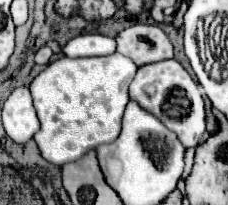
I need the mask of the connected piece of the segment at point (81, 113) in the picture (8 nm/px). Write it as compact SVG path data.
M120 53L88 59L60 57L48 63L30 83L30 93L40 119L40 131L34 135L34 141L42 157L52 165L62 167L98 145L112 143L120 135L122 113L130 99L128 85L136 71L138 65Z

